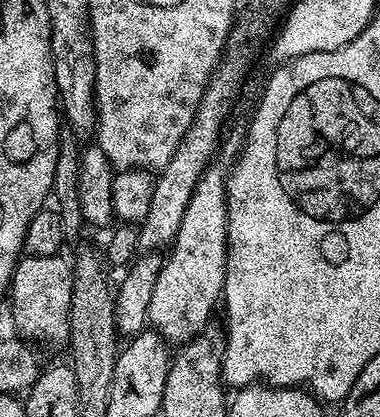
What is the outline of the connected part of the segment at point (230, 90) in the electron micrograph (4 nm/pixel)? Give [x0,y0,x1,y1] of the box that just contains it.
[137,25,253,253]

